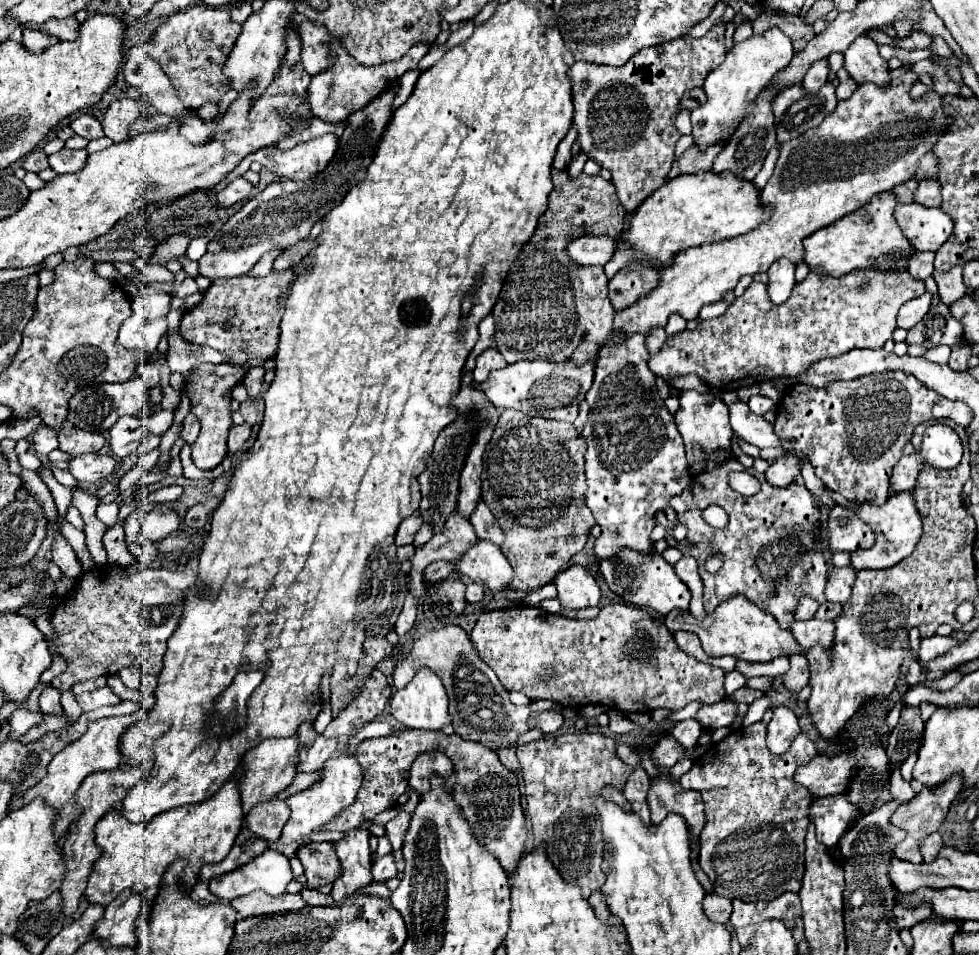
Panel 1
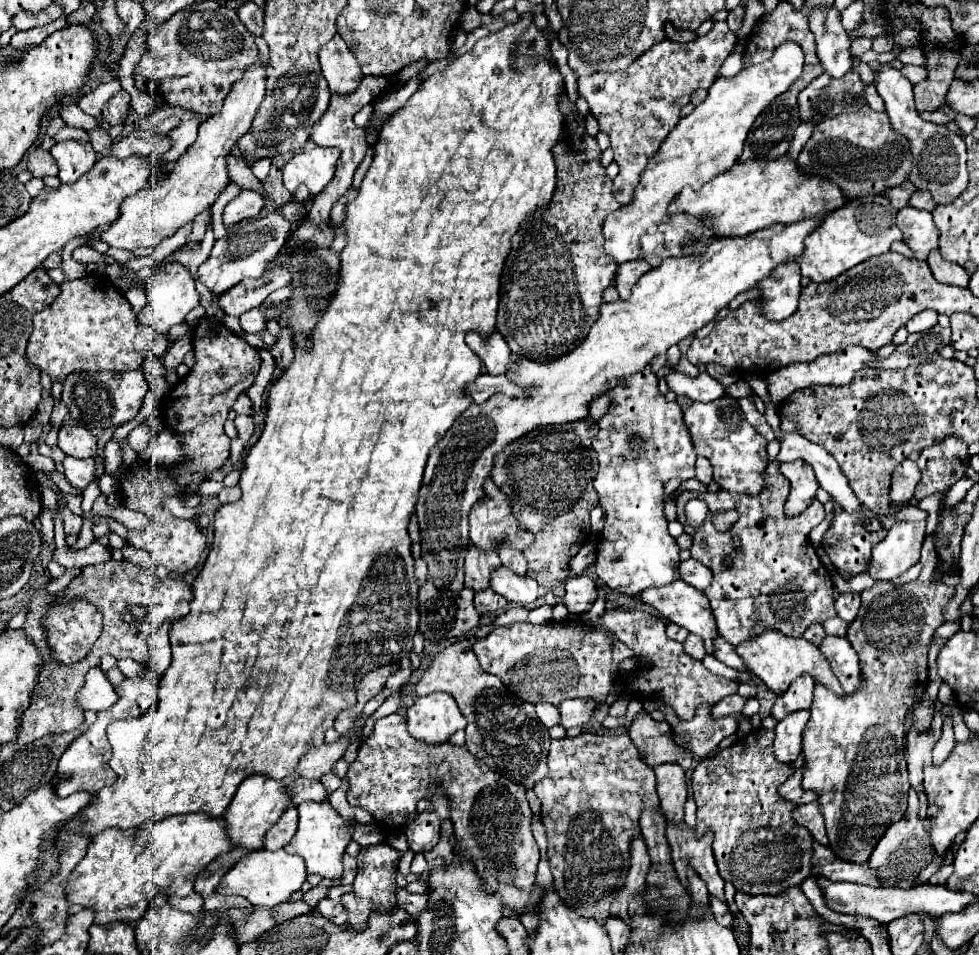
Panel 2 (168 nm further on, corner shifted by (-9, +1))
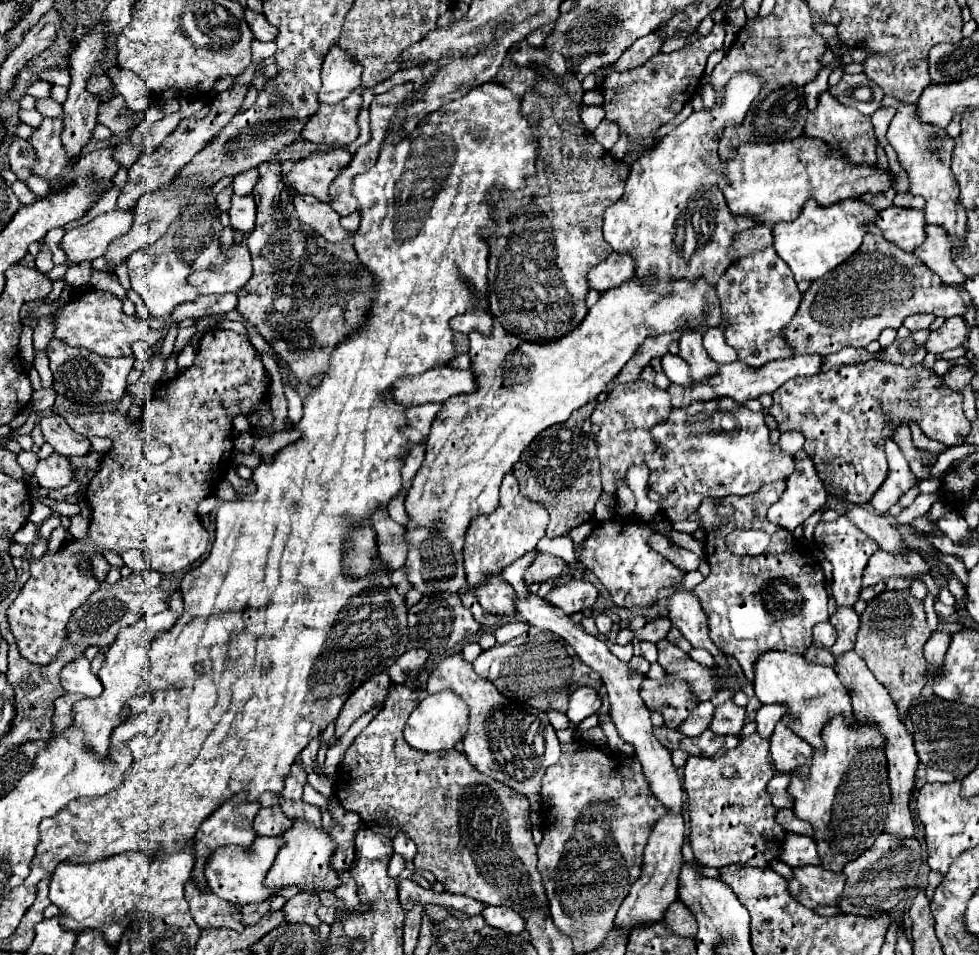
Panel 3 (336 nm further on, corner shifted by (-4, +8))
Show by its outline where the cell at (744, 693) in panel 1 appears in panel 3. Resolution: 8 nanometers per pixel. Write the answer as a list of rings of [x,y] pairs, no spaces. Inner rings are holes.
[[[701,702],[701,704],[693,710],[693,714],[679,724],[677,730],[679,730],[683,736],[689,736],[689,738],[699,736],[701,732],[707,730],[709,720],[711,720],[711,716],[713,716],[713,708],[715,708],[715,706],[713,706],[711,702]]]

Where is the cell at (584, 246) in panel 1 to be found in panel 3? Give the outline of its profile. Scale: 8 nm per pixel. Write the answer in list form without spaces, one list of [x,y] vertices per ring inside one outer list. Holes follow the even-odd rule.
[[[741,72],[733,76],[731,82],[725,86],[723,104],[715,104],[713,110],[709,112],[705,110],[693,112],[681,126],[671,130],[653,150],[649,150],[643,158],[639,158],[631,166],[631,174],[627,178],[623,198],[605,210],[603,214],[605,240],[611,244],[615,252],[629,252],[633,256],[637,280],[655,276],[657,282],[655,286],[651,286],[653,292],[665,296],[669,294],[669,284],[681,278],[683,280],[705,278],[707,284],[717,284],[717,280],[725,274],[729,264],[735,262],[735,256],[729,254],[733,238],[739,232],[755,226],[755,220],[749,220],[749,216],[731,214],[723,192],[719,192],[717,182],[719,182],[721,160],[717,156],[717,144],[725,128],[725,122],[729,120],[743,122],[745,112],[749,110],[759,90],[761,90],[761,78],[757,74]]]

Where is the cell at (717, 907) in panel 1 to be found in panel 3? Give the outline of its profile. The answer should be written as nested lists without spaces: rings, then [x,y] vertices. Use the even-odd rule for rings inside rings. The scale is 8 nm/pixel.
[[[673,902],[665,916],[663,922],[667,924],[667,928],[675,934],[675,936],[683,936],[683,938],[695,938],[697,934],[697,920],[691,914],[691,910],[683,904],[683,902]]]

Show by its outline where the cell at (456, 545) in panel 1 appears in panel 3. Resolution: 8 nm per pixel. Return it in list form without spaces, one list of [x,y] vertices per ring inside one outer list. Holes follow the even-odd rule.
[[[493,576],[485,588],[477,588],[475,592],[479,604],[497,616],[513,616],[515,614],[515,590],[509,582],[505,582],[501,576]]]

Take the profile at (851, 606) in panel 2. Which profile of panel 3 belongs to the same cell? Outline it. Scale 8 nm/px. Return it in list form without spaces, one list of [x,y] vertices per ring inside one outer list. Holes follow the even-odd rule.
[[[837,608],[837,612],[829,620],[837,630],[837,640],[829,648],[833,656],[841,656],[855,648],[855,636],[859,630],[859,616],[853,608]]]

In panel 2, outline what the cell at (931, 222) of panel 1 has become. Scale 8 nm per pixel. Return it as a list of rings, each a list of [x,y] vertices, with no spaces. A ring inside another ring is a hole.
[[[904,207],[898,211],[898,227],[904,233],[904,243],[920,261],[940,247],[940,231],[934,225],[930,211]]]

